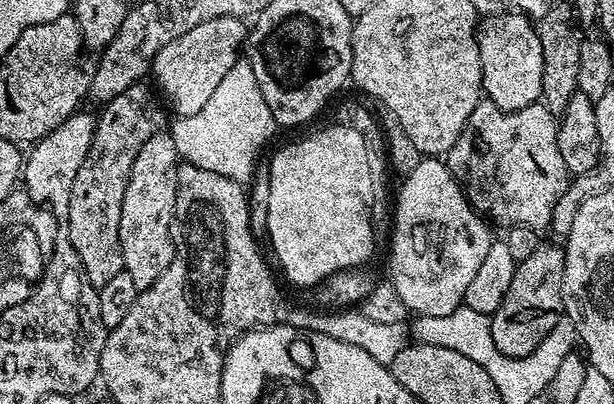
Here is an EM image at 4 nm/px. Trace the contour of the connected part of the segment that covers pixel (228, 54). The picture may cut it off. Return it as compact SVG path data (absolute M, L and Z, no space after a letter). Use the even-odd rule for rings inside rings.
M221 16L220 19L200 23L157 52L151 65L152 78L157 83L155 86L159 96L167 108L175 112L175 116L196 115L208 103L217 84L240 59L247 32L247 24L241 18Z

